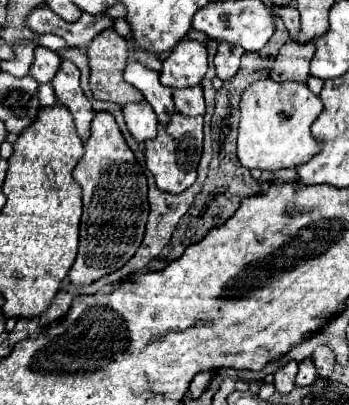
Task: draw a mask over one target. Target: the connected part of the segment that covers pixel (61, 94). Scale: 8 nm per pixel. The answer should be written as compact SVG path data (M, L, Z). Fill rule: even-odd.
M62 60L60 70L52 78L52 86L56 92L56 100L62 106L66 106L74 116L74 126L78 136L86 140L90 134L90 122L94 116L94 110L80 88L80 70L72 62Z

